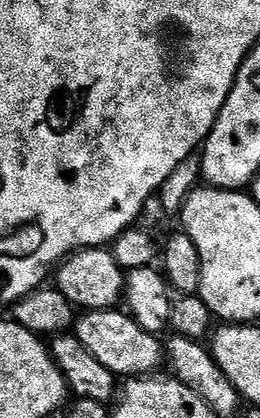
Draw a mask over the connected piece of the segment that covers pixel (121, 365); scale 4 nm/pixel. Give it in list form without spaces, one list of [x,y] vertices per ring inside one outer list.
[[[120,308],[110,310],[84,310],[74,323],[76,339],[110,372],[117,376],[148,376],[156,370],[166,358],[166,350],[157,335],[146,332],[133,320],[131,314]]]

